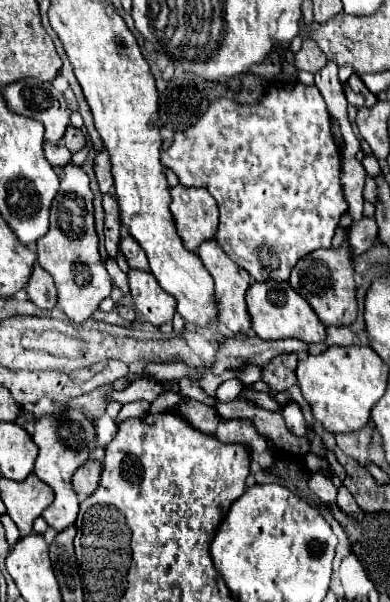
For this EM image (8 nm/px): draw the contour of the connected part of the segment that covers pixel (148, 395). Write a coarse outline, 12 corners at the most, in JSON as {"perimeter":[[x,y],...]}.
{"perimeter":[[141,376],[127,390],[109,398],[121,404],[153,402],[165,392],[163,384]]}

